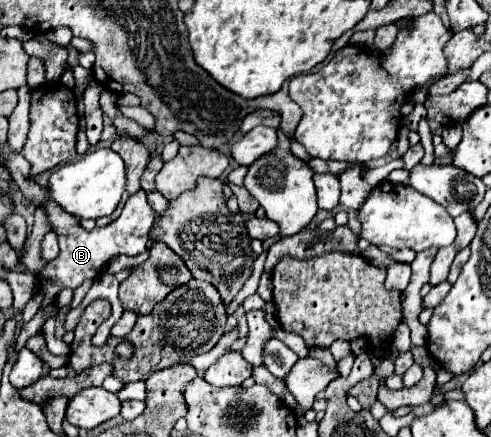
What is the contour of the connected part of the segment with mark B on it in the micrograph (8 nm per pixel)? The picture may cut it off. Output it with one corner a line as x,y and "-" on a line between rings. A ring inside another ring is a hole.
140,189
137,193
132,195
127,202
121,215
109,223
107,227
103,229
93,229
89,233
83,235
83,227
79,222
76,222
71,215
65,211
61,211
61,207
56,205
55,202
49,201
45,207
45,215
47,215
47,221
51,225
51,231
57,235
57,241
59,241
59,247
61,247
61,253
57,259
53,259
51,263
45,265
45,269
41,269
41,273
37,275
37,281
39,281
39,289
37,293
43,293
43,303
41,303
41,309
45,311
45,319
49,317
55,317
57,315
57,307
55,307
55,299
57,299
57,293
65,287
69,289
75,289
79,287
87,277
95,277
101,267
115,255
129,255
129,257
135,257
143,251
147,251
147,241
149,241
149,231
153,227
153,221
155,221
155,211
151,209
146,197
146,192

